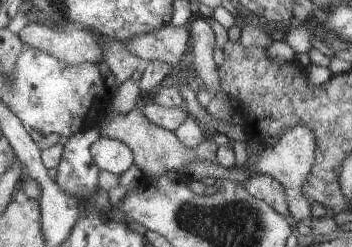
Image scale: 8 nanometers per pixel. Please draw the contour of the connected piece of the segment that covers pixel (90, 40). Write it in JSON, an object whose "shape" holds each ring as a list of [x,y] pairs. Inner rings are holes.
{"shape":[[[43,20],[40,23],[27,24],[18,35],[23,42],[53,54],[70,65],[78,65],[87,61],[98,64],[104,60],[99,37],[89,29],[55,28]]]}

